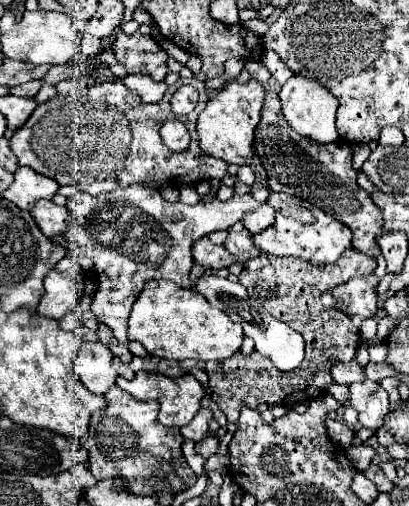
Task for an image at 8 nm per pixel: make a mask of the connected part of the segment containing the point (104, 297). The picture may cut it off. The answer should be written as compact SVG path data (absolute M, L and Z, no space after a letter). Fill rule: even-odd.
M143 185L113 191L109 197L91 197L79 191L73 199L69 199L71 223L65 231L65 241L71 255L81 253L83 249L83 253L93 259L99 289L93 295L91 311L101 323L113 329L121 343L127 345L129 339L125 325L143 283L151 279L169 279L177 287L191 287L189 271L193 267L191 249L195 241L213 231L229 229L235 221L241 221L247 211L257 207L259 201L255 201L249 193L235 195L229 201L219 201L213 197L211 201L199 201L189 207L179 201L169 203L157 189Z

